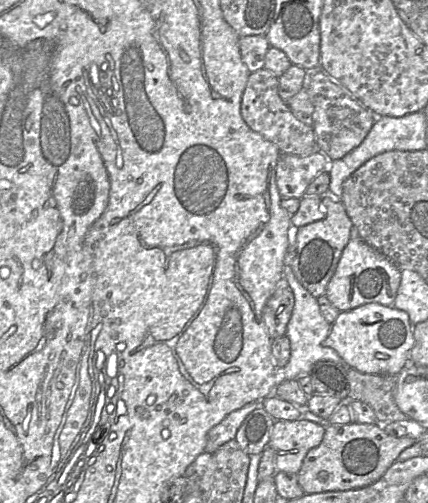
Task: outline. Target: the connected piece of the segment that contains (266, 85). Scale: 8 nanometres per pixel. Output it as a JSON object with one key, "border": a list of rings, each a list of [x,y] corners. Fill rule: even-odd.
{"border":[[[261,68],[249,74],[241,99],[241,115],[247,125],[268,141],[274,143],[280,154],[308,156],[317,150],[313,128],[299,121],[278,93],[278,77]]]}

